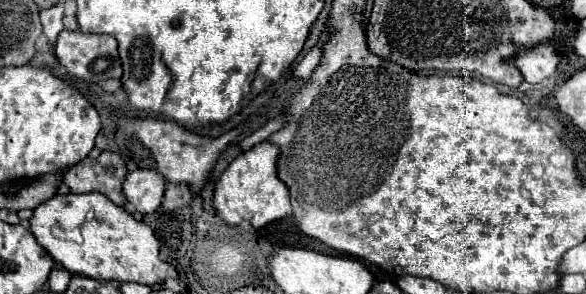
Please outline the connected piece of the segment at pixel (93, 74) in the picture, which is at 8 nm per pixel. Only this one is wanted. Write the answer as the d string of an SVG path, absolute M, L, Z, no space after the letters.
M62 30L58 34L58 42L54 46L54 54L58 62L74 76L86 80L86 82L98 82L98 80L108 80L108 78L122 78L122 64L118 58L118 48L116 48L114 36L106 34L84 34L84 32L68 32Z

